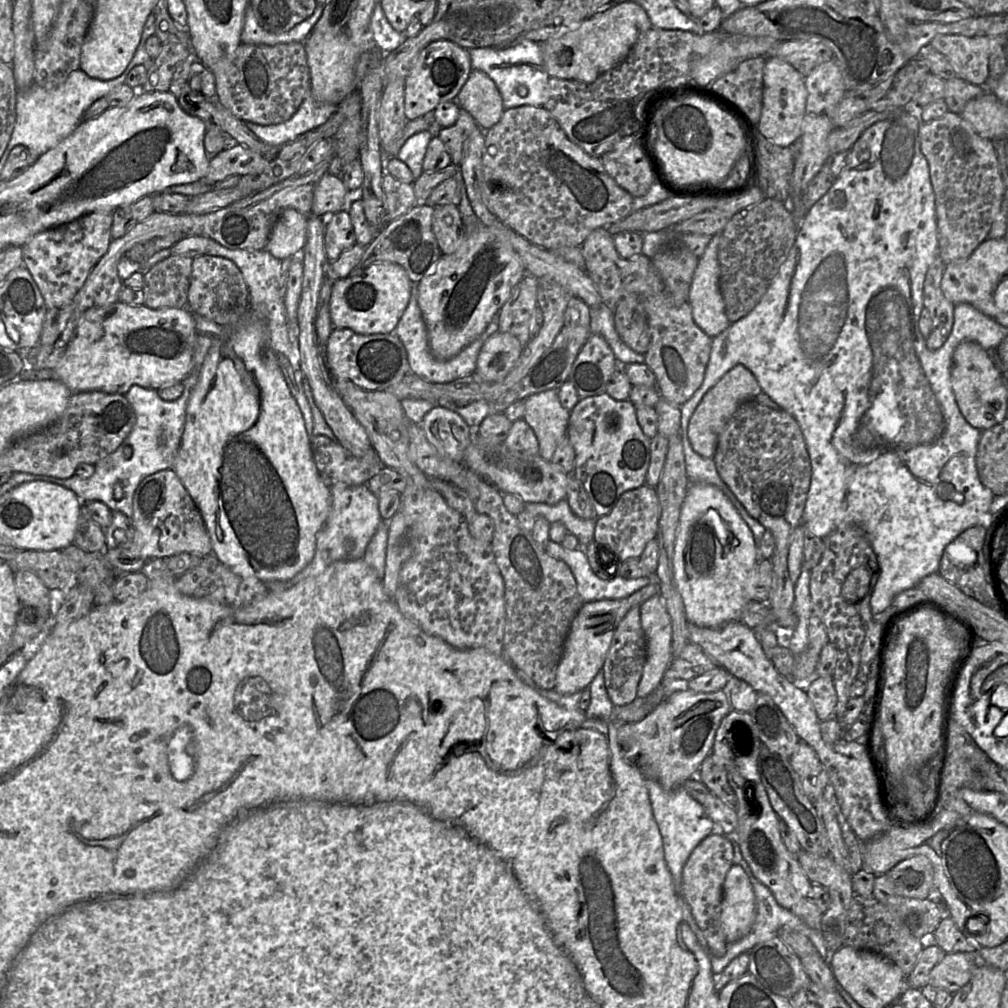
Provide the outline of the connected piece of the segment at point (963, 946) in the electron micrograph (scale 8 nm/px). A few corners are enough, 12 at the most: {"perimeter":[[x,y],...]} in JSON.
{"perimeter":[[950,916],[940,922],[931,942],[946,953],[982,948],[965,937]]}

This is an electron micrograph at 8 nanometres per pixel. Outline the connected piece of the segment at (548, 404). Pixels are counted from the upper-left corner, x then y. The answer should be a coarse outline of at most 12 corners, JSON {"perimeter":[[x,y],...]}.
{"perimeter":[[557,390],[525,399],[523,420],[551,461],[570,412]]}

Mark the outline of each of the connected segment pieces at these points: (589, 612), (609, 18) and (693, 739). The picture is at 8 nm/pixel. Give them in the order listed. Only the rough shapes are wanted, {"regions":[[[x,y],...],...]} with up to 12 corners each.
{"regions":[[[654,579],[623,599],[583,603],[571,623],[554,688],[583,691],[602,669],[633,606],[660,594]],[[619,2],[541,42],[550,77],[592,83],[652,27]],[[688,688],[618,724],[627,762],[672,790],[712,750],[728,693]]]}

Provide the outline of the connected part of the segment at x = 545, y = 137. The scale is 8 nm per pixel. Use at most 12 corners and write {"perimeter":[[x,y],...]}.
{"perimeter":[[544,107],[485,131],[481,199],[533,244],[581,247],[634,197]]}

